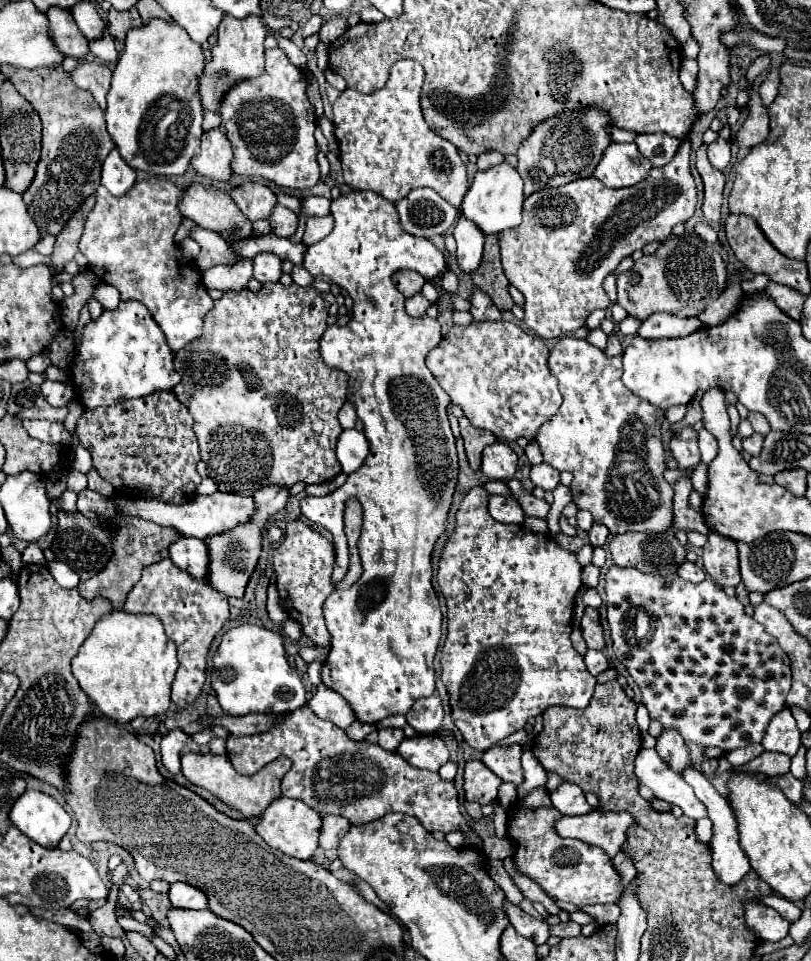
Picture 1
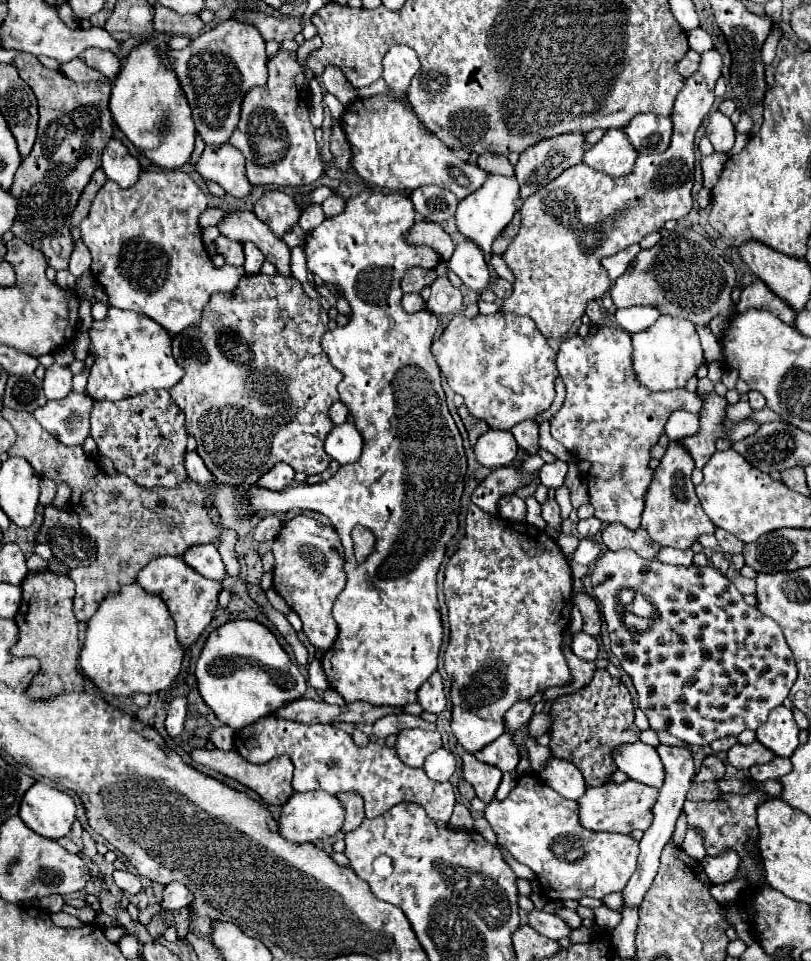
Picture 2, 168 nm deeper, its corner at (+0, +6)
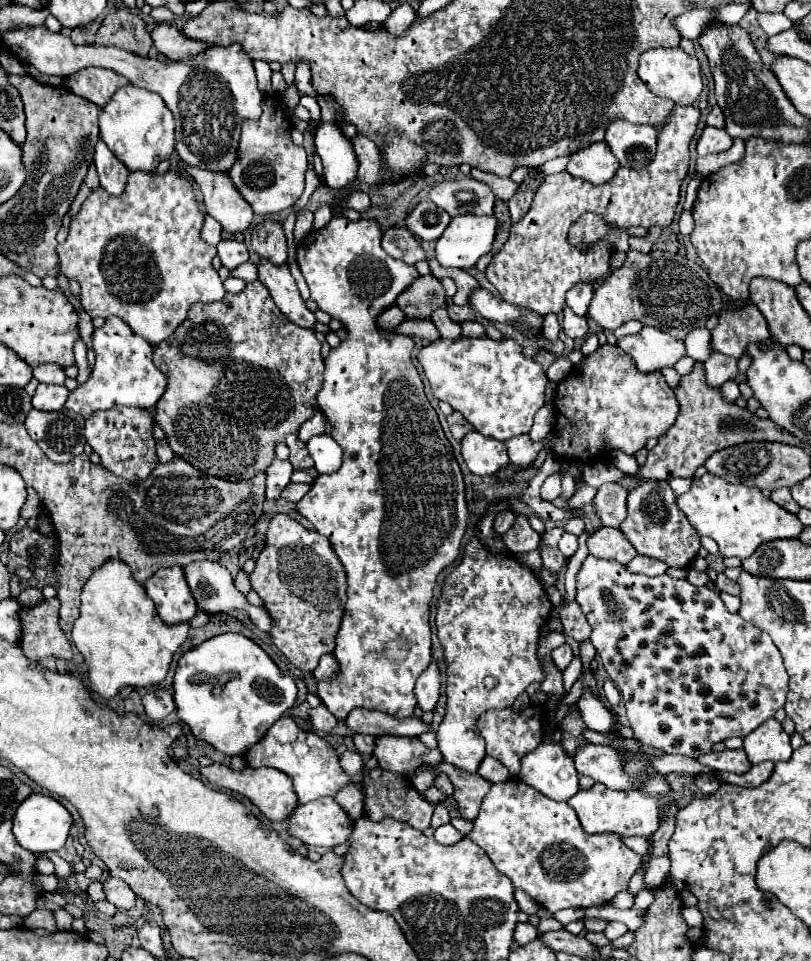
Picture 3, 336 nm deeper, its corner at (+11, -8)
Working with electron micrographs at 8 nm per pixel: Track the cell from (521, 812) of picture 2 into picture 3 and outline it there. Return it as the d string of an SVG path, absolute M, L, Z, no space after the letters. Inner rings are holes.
M518 778L492 786L482 800L480 814L474 820L474 830L468 838L488 854L494 866L506 874L516 888L522 888L552 914L564 908L590 908L610 902L618 892L628 888L628 882L640 864L640 856L628 850L618 834L584 834L576 812L566 802L552 802L530 786L524 786Z

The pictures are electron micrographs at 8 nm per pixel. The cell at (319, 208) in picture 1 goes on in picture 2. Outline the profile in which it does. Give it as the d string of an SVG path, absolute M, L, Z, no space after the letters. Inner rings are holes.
M331 196L331 198L327 198L325 202L323 202L323 212L325 212L325 216L337 216L337 214L341 214L345 210L345 198L341 198L341 196Z

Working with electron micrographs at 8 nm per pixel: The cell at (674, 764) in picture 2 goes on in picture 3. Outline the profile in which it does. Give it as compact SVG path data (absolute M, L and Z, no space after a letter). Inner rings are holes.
M648 840L648 852L642 856L642 862L640 862L640 868L634 872L630 884L628 884L628 892L632 896L636 896L640 890L644 890L644 874L646 874L646 868L648 868L648 862L652 858L652 840Z

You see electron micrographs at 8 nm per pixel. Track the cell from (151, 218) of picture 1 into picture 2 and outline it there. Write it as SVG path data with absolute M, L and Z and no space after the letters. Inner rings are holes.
M143 170L139 180L131 188L119 188L115 182L107 180L97 192L87 218L79 224L81 238L91 250L91 274L99 286L103 286L109 304L121 310L135 310L157 324L161 324L169 334L179 334L183 328L197 324L203 306L209 296L221 290L233 290L245 276L241 266L223 264L217 268L201 240L199 216L207 208L205 192L191 180L189 174L181 170Z

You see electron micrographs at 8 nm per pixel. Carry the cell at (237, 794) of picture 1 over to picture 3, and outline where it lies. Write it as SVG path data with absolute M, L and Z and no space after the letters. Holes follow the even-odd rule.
M210 764L206 768L200 768L202 778L216 786L216 788L224 788L236 794L246 796L248 800L252 800L254 806L260 808L260 812L270 820L270 822L280 822L286 820L288 814L292 814L292 810L296 808L296 792L292 790L292 780L286 774L280 774L278 770L272 768L244 768L244 770L232 770L224 764Z

